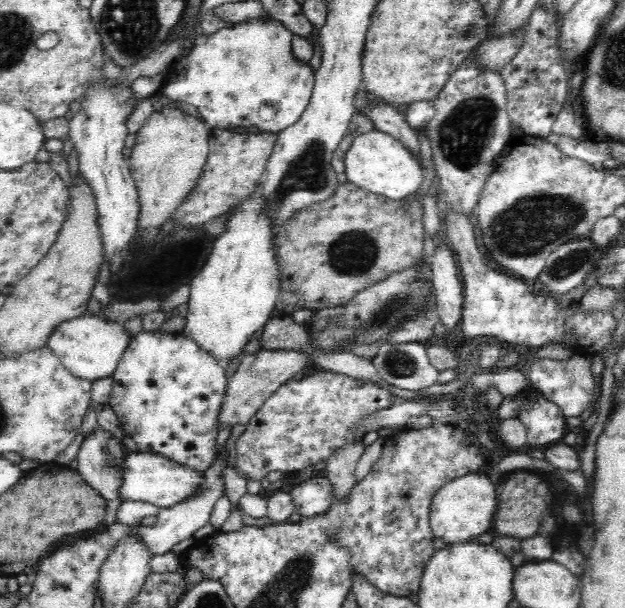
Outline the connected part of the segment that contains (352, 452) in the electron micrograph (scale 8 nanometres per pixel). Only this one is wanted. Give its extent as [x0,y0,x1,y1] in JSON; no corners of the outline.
[326,438,364,498]

